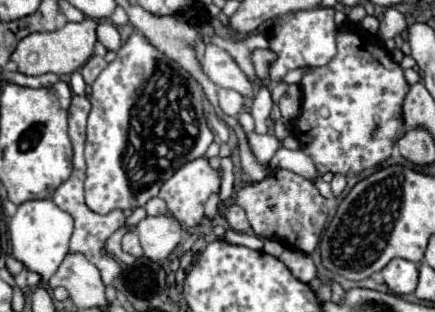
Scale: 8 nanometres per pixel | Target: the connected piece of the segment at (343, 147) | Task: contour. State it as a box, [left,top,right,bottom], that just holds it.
[293,30,409,174]

